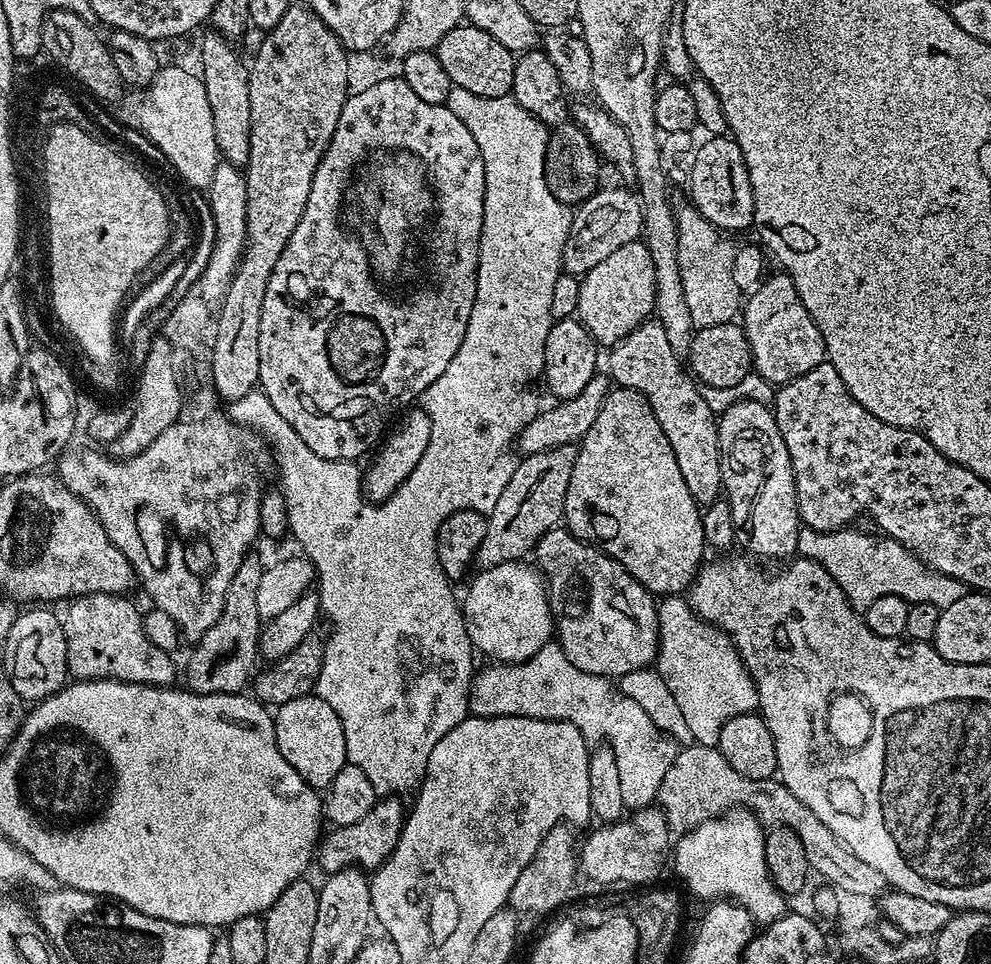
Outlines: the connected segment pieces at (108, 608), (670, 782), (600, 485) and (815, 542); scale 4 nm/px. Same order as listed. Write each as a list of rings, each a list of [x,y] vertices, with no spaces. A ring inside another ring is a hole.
[[[99,592],[77,596],[62,612],[66,634],[69,677],[76,680],[121,680],[123,684],[168,686],[176,676],[176,664],[166,650],[146,638],[141,609],[136,609],[124,594],[107,596]]]
[[[695,742],[689,745],[689,748],[681,747],[677,751],[670,770],[666,770],[666,778],[662,778],[658,797],[659,807],[663,809],[673,833],[687,834],[707,820],[715,820],[725,812],[741,808],[754,813],[761,825],[769,829],[790,827],[794,830],[805,846],[811,871],[816,876],[820,875],[824,879],[821,881],[827,882],[845,897],[880,898],[889,891],[890,885],[882,873],[867,862],[862,862],[862,858],[847,848],[838,834],[834,834],[834,830],[830,830],[830,826],[826,826],[826,822],[822,822],[822,818],[810,810],[810,806],[794,798],[794,794],[790,794],[788,787],[780,783],[779,779],[751,780],[738,774],[738,770],[726,762],[719,747],[711,748]]]
[[[613,387],[604,400],[598,418],[594,418],[594,426],[590,426],[584,439],[579,441],[574,462],[574,474],[570,474],[570,490],[566,490],[563,523],[572,535],[577,536],[580,540],[585,540],[588,544],[593,544],[594,547],[603,550],[610,558],[617,560],[646,591],[657,597],[684,594],[691,589],[697,572],[705,563],[706,541],[702,508],[690,494],[690,486],[686,486],[686,478],[682,478],[682,470],[678,470],[678,458],[674,458],[674,450],[670,446],[670,442],[666,438],[666,434],[662,434],[662,426],[658,422],[658,418],[654,418],[654,410],[650,410],[650,402],[646,402],[646,398],[638,390]]]
[[[804,528],[800,532],[797,553],[818,561],[840,586],[850,584],[850,602],[858,610],[868,608],[877,598],[885,597],[886,594],[902,597],[911,604],[931,602],[942,610],[972,590],[968,584],[927,567],[919,555],[911,553],[896,539],[885,535],[876,536],[856,532],[854,528],[837,532],[818,532]]]

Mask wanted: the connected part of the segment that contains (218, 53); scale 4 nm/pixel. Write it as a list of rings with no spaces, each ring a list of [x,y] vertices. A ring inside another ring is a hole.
[[[215,30],[200,40],[200,60],[204,63],[202,79],[206,86],[206,98],[210,98],[210,114],[214,114],[214,137],[221,161],[235,166],[247,165],[250,154],[250,82],[249,65],[240,61],[233,43]]]

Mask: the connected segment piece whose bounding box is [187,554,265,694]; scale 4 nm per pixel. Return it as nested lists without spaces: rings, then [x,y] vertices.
[[[245,555],[238,570],[234,570],[234,578],[230,578],[230,586],[224,595],[222,612],[218,614],[214,626],[210,626],[210,630],[206,630],[206,634],[202,634],[199,640],[191,645],[187,687],[198,694],[243,693],[247,689],[244,687],[247,684],[249,687],[257,671],[255,668],[262,629],[258,614],[258,586],[262,582],[265,565],[260,564],[259,558],[252,555]]]

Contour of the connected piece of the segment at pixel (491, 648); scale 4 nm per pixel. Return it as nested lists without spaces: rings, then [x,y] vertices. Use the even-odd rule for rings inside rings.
[[[510,560],[481,569],[462,598],[461,612],[473,647],[506,664],[524,664],[548,644],[555,633],[555,617],[549,606],[547,583],[535,565]]]

